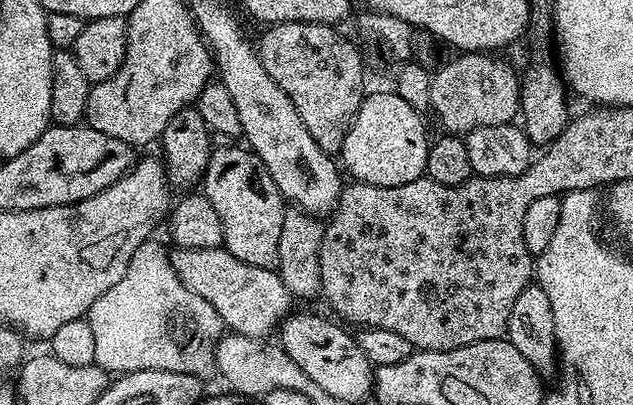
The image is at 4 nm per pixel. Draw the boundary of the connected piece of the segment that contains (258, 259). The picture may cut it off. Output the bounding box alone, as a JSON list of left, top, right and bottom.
[204,147,288,268]

